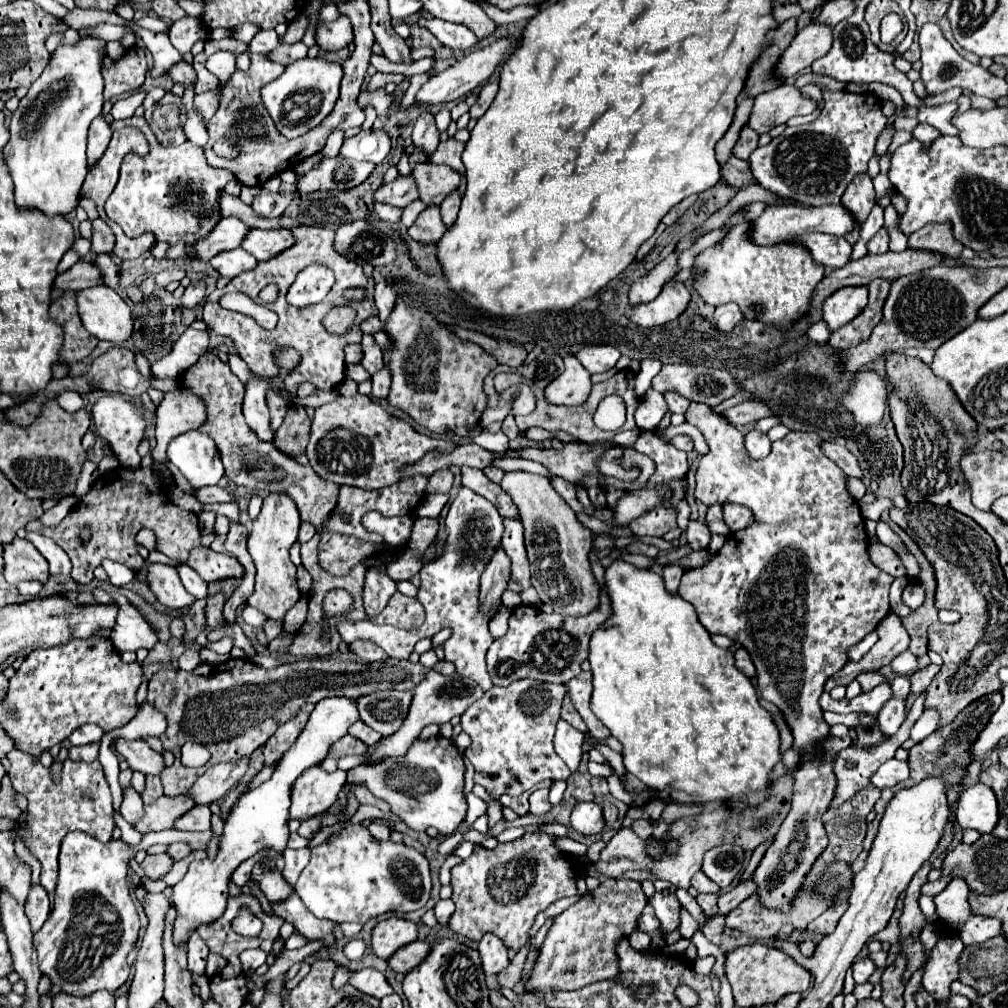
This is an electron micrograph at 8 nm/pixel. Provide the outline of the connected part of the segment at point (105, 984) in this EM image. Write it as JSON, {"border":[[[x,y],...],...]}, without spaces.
{"border":[[[162,830],[148,832],[140,846],[128,846],[122,840],[102,844],[84,832],[68,832],[60,844],[60,878],[54,908],[44,926],[34,934],[40,972],[46,974],[52,984],[60,986],[62,992],[72,996],[86,996],[96,990],[118,990],[128,980],[130,966],[126,958],[134,950],[140,930],[138,912],[126,882],[130,856],[134,856],[138,850],[146,850],[152,844],[172,842],[186,842],[192,850],[208,850],[210,840],[210,830]]]}

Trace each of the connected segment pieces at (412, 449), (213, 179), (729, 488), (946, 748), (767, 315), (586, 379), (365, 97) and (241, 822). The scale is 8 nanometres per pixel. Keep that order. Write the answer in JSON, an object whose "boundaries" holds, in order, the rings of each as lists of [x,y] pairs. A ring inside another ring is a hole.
{"boundaries":[[[[356,394],[352,398],[338,396],[336,400],[314,408],[312,436],[306,456],[314,472],[338,486],[358,486],[364,490],[380,490],[398,482],[398,468],[420,460],[432,448],[452,451],[456,444],[448,439],[428,436],[414,430],[406,420],[388,414],[370,396]]],[[[132,116],[110,124],[112,130],[122,126],[138,126],[150,142],[150,154],[146,158],[140,158],[138,154],[124,156],[120,180],[106,202],[108,218],[114,220],[130,238],[152,232],[160,242],[176,244],[178,240],[184,240],[188,244],[186,254],[192,256],[192,242],[208,234],[208,230],[212,230],[220,220],[216,210],[216,190],[222,190],[226,182],[232,180],[232,172],[226,168],[212,168],[206,162],[204,148],[190,142],[174,148],[160,146],[144,118]]],[[[692,402],[684,416],[688,424],[704,434],[708,444],[708,454],[700,458],[696,470],[696,500],[706,506],[728,502],[744,504],[756,516],[756,522],[751,526],[729,535],[726,544],[708,564],[686,570],[678,594],[696,608],[700,624],[704,624],[710,634],[730,636],[748,650],[758,670],[756,678],[762,698],[782,712],[794,736],[792,748],[798,752],[800,762],[792,772],[792,808],[754,872],[760,902],[768,908],[790,910],[790,900],[800,888],[804,874],[828,844],[822,814],[828,810],[836,790],[836,774],[832,768],[838,754],[830,754],[822,748],[822,742],[832,738],[832,734],[822,718],[818,698],[824,692],[826,680],[848,662],[846,650],[872,632],[888,614],[892,576],[870,562],[868,534],[864,530],[860,506],[846,492],[846,474],[820,454],[822,438],[818,434],[788,432],[782,440],[772,444],[772,452],[764,460],[752,462],[744,450],[744,434],[720,412],[714,412],[712,406]],[[872,580],[876,580],[878,586],[872,586]]],[[[992,692],[992,694],[986,694],[986,696],[978,698],[978,700],[972,702],[968,708],[964,708],[964,710],[956,716],[956,720],[950,722],[950,726],[942,726],[942,728],[934,730],[926,740],[922,740],[920,744],[916,744],[916,746],[912,746],[912,748],[908,750],[908,754],[910,754],[910,758],[908,758],[908,760],[910,760],[910,778],[908,778],[906,782],[898,784],[898,786],[892,786],[892,788],[884,788],[884,790],[882,790],[882,796],[880,796],[880,800],[876,802],[876,808],[874,808],[874,810],[876,810],[876,818],[868,824],[868,834],[866,834],[866,838],[864,838],[864,850],[870,850],[872,838],[876,836],[876,830],[878,830],[878,822],[880,822],[880,818],[882,818],[882,814],[884,814],[888,802],[894,798],[894,794],[896,794],[898,790],[902,790],[902,788],[910,788],[910,786],[918,784],[920,780],[924,780],[924,778],[928,778],[928,776],[932,776],[932,774],[938,774],[938,770],[946,768],[946,766],[952,764],[954,760],[968,760],[968,756],[966,756],[966,754],[968,754],[968,746],[972,746],[972,742],[976,740],[976,734],[980,734],[980,730],[984,730],[982,726],[988,724],[988,718],[992,716],[992,710],[998,710],[1000,702],[1002,702],[1002,694],[1000,694],[1000,692]]],[[[746,206],[730,214],[730,218],[724,222],[724,230],[726,236],[722,236],[718,244],[706,248],[694,258],[692,286],[700,294],[700,298],[710,306],[714,306],[714,302],[736,302],[744,318],[756,318],[760,322],[776,322],[776,326],[784,326],[784,322],[800,318],[800,314],[804,314],[804,308],[808,308],[812,290],[816,288],[820,278],[824,278],[824,266],[816,264],[808,248],[802,246],[800,242],[780,242],[774,246],[752,244],[750,238],[752,222],[746,218]]],[[[566,356],[564,360],[566,360],[566,370],[546,386],[544,398],[550,404],[564,404],[564,406],[584,404],[592,388],[590,374],[576,360],[576,356]]],[[[380,88],[380,90],[376,90],[374,94],[366,94],[366,92],[362,92],[360,98],[358,98],[358,106],[360,106],[362,110],[364,110],[368,104],[374,106],[378,118],[382,120],[382,118],[388,116],[390,108],[394,106],[394,100],[396,100],[394,94],[388,94],[384,88]]],[[[334,696],[324,698],[316,704],[314,712],[310,714],[310,720],[304,728],[304,732],[298,736],[296,744],[292,744],[290,750],[284,752],[274,776],[264,782],[264,786],[258,786],[256,790],[250,790],[244,794],[230,810],[222,842],[216,860],[202,860],[202,862],[190,862],[186,876],[174,886],[172,900],[178,910],[178,918],[174,922],[174,942],[182,944],[190,938],[190,934],[204,922],[212,922],[220,918],[226,910],[226,898],[228,898],[228,882],[234,872],[234,868],[244,862],[246,858],[260,852],[264,846],[270,846],[274,850],[284,852],[288,842],[288,808],[290,808],[290,790],[298,774],[302,774],[306,768],[314,766],[316,762],[324,760],[330,746],[340,740],[348,728],[360,718],[356,698],[348,696]]]]}

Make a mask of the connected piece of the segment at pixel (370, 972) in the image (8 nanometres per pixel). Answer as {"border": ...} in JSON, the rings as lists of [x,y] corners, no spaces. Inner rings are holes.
{"border":[[[366,968],[366,970],[356,970],[352,974],[352,986],[368,996],[374,998],[384,998],[388,994],[392,994],[392,986],[388,984],[388,980],[384,978],[382,972],[374,970],[374,968]]]}

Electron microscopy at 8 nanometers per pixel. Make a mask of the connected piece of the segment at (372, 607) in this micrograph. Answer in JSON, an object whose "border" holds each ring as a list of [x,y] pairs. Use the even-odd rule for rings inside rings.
{"border":[[[380,568],[368,570],[364,586],[364,608],[368,616],[380,614],[386,608],[390,596],[396,592],[396,582]]]}

